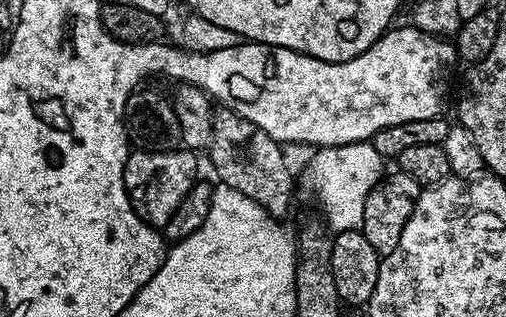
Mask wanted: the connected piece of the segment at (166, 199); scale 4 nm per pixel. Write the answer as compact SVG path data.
M184 147L154 153L146 149L130 152L125 164L125 189L144 221L154 227L164 227L168 223L198 180L197 157L196 152Z

